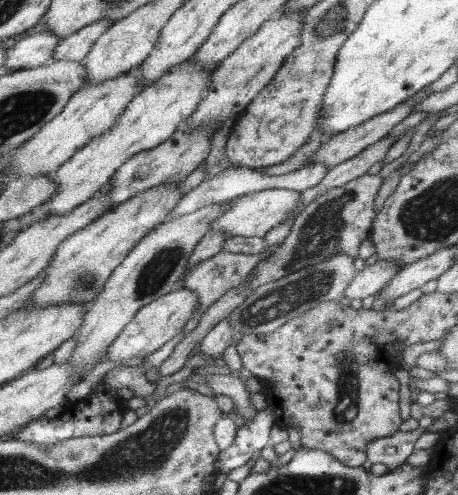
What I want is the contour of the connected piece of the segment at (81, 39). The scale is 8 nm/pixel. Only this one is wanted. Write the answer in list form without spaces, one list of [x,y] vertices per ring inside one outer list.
[[[110,19],[97,20],[70,36],[62,37],[56,45],[52,60],[81,61],[112,23]]]

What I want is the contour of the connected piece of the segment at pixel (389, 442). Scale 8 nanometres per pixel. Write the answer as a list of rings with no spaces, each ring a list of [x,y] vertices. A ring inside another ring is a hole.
[[[416,427],[412,431],[398,430],[390,436],[374,439],[366,446],[366,458],[372,464],[386,464],[393,472],[407,462],[407,458],[415,451],[414,443],[424,431],[426,430]]]

